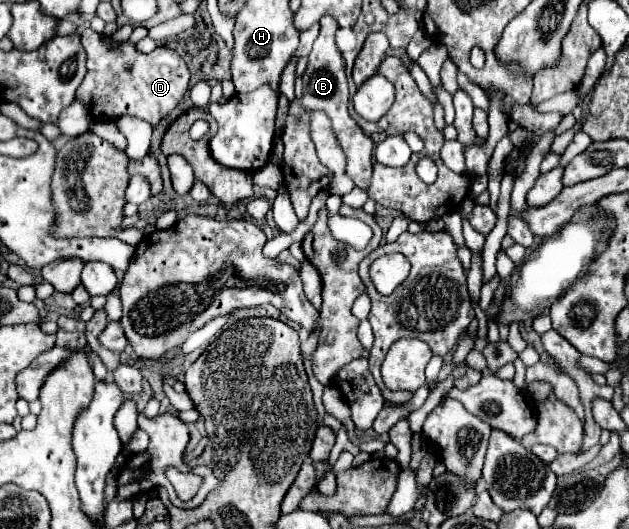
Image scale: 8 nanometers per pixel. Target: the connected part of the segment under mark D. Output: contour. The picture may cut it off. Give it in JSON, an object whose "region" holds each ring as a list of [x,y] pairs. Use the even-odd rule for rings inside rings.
{"region":[[[90,28],[80,34],[80,39],[87,51],[87,77],[79,85],[75,99],[89,107],[93,119],[115,121],[121,115],[131,115],[157,127],[183,99],[189,85],[189,69],[177,51],[158,46],[158,51],[141,53],[131,41],[115,43]]]}

